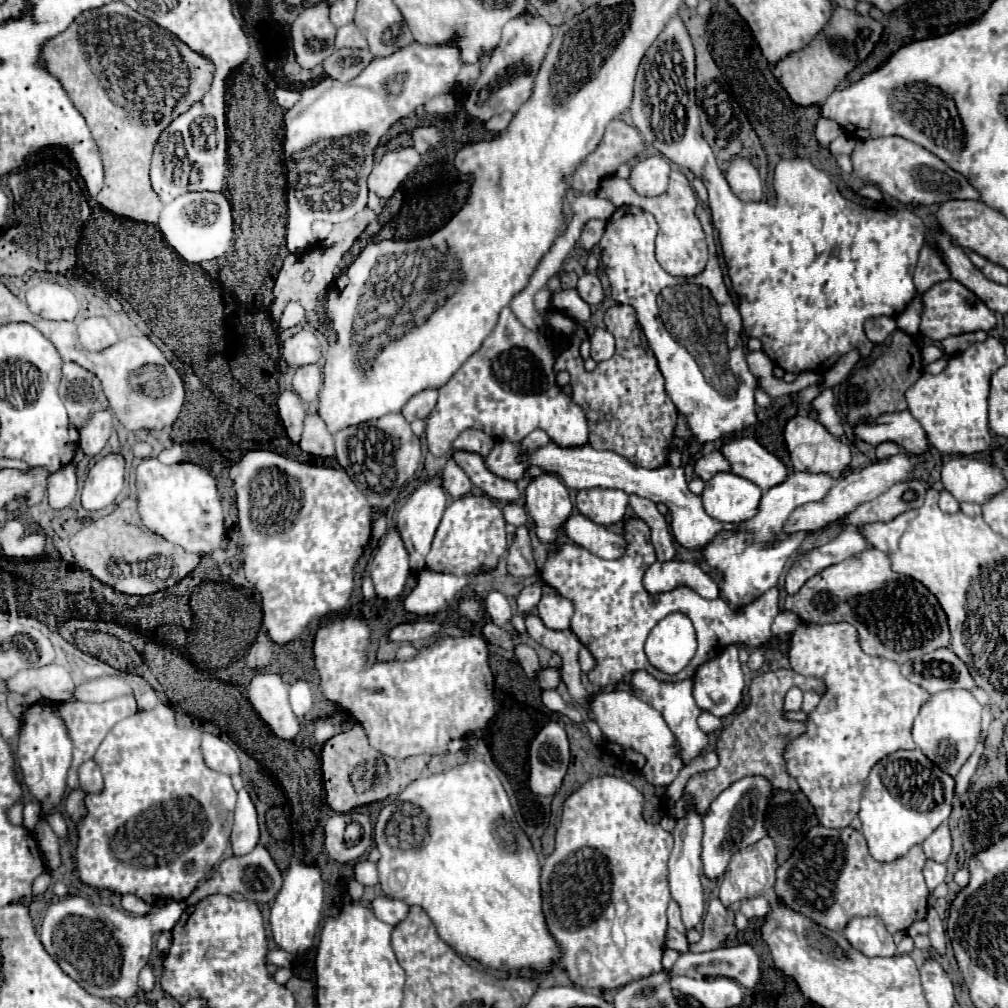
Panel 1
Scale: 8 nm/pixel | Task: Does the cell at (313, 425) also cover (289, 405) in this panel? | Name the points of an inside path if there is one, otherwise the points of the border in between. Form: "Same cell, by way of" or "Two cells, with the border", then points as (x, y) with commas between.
Two cells, with the border (296, 446), (300, 442), (301, 434), (303, 431), (303, 422), (309, 410)

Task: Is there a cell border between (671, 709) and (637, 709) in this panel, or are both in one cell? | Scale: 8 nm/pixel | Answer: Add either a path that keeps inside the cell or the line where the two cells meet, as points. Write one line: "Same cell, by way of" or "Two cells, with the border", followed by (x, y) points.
Two cells, with the border (629, 689), (638, 699), (649, 703), (656, 711), (662, 714), (664, 721), (670, 727), (670, 731), (676, 736), (676, 745), (685, 764)

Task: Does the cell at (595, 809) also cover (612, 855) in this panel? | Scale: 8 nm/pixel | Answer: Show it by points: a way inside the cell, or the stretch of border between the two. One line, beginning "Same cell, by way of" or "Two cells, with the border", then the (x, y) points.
Same cell, by way of (596, 833), (615, 848)

